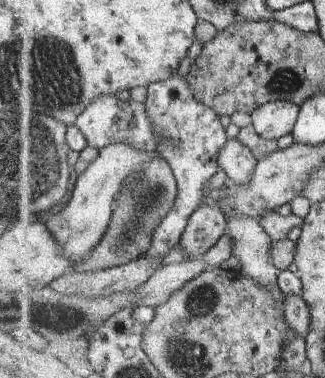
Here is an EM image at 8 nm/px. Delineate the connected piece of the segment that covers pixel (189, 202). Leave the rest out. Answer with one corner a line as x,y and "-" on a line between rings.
174,74
170,79
158,81
147,88
145,104
148,115
154,123
154,135
155,139
158,139
158,155
168,160
179,186
178,199
168,217
154,231
154,241
146,255
150,259
160,259
178,245
192,214
202,202
204,203
204,199
209,200
209,197
204,198
206,186
221,169
220,151
226,147
228,137
224,125
220,123
220,116
216,115
216,111
211,107
196,101
187,78
184,79
180,75

